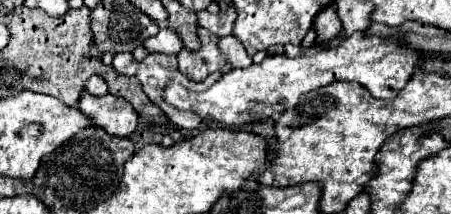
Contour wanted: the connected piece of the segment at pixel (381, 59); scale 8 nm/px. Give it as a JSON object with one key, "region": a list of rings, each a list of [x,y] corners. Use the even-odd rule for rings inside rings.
{"region":[[[353,33],[337,47],[325,49],[313,57],[269,55],[263,65],[231,69],[229,73],[221,75],[221,79],[213,87],[201,93],[189,91],[177,81],[169,81],[163,89],[163,95],[165,103],[173,105],[179,111],[191,111],[201,119],[211,119],[229,127],[237,127],[245,123],[263,121],[271,115],[293,109],[293,105],[297,105],[303,93],[309,93],[335,81],[357,81],[365,85],[373,97],[393,99],[405,87],[409,77],[413,77],[415,69],[423,71],[423,67],[417,63],[417,53],[405,49],[399,39],[379,39],[365,37],[363,33]]]}

